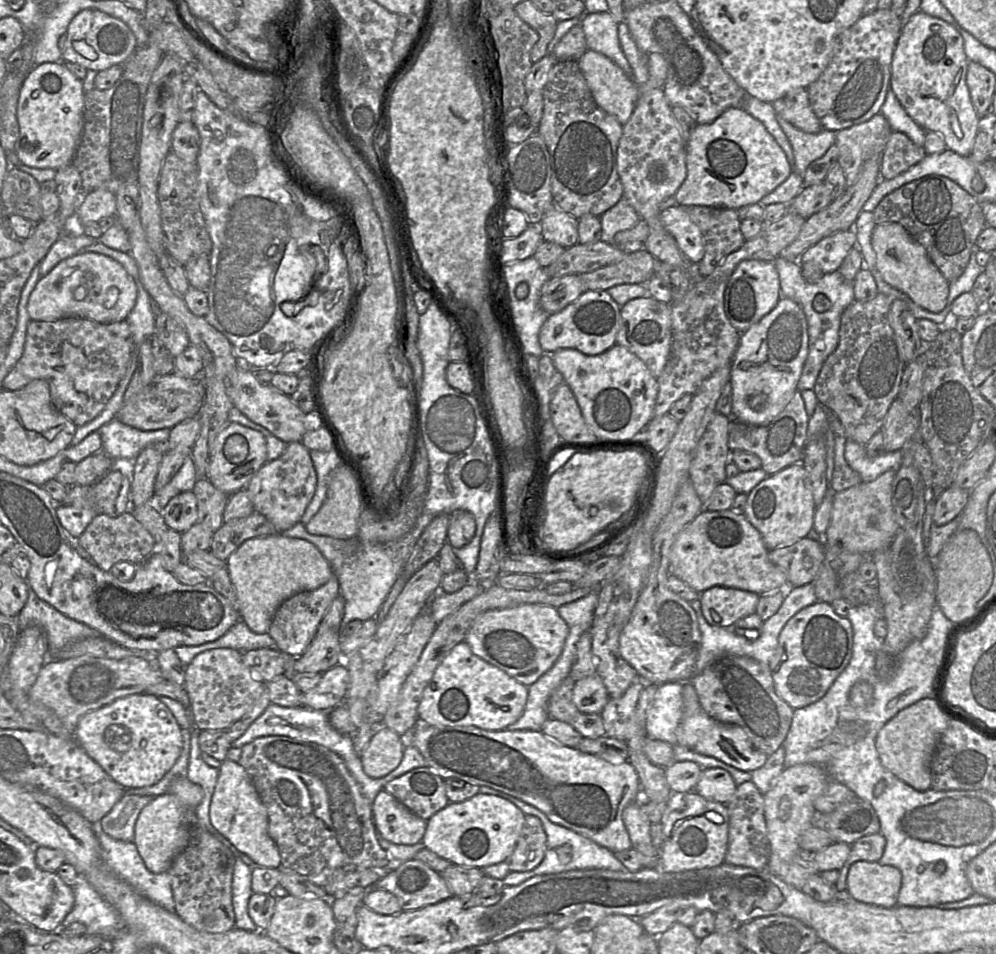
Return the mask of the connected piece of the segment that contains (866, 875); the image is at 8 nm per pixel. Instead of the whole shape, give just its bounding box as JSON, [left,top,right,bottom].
[847,861,901,907]

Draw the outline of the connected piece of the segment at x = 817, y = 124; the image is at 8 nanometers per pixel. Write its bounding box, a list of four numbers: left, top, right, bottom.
[773,89,823,134]

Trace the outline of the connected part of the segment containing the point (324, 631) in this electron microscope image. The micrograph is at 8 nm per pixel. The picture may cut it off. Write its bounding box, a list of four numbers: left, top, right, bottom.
[293,594,347,674]

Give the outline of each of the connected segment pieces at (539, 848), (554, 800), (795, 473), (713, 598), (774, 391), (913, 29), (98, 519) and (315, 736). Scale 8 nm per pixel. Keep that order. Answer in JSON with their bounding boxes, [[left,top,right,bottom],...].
[[505,815,547,871],[413,718,640,852],[743,463,815,551],[699,586,760,628],[731,297,808,426],[890,10,978,157],[76,512,156,571],[232,703,356,766]]

